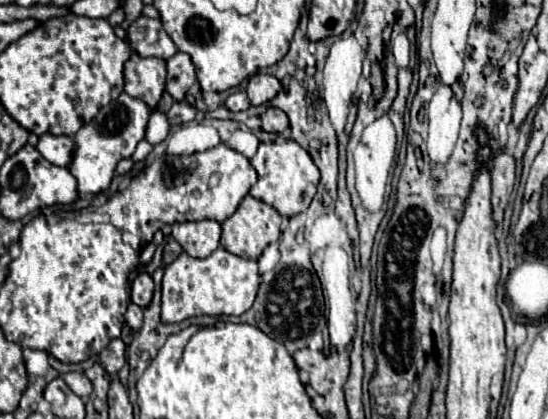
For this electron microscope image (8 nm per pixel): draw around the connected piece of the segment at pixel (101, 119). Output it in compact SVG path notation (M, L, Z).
M123 92L115 102L99 110L99 114L87 126L83 126L83 130L79 130L79 134L73 136L75 158L69 170L77 178L79 192L99 194L109 188L117 162L123 158L131 158L135 146L145 138L145 130L151 114L153 110L143 100Z

